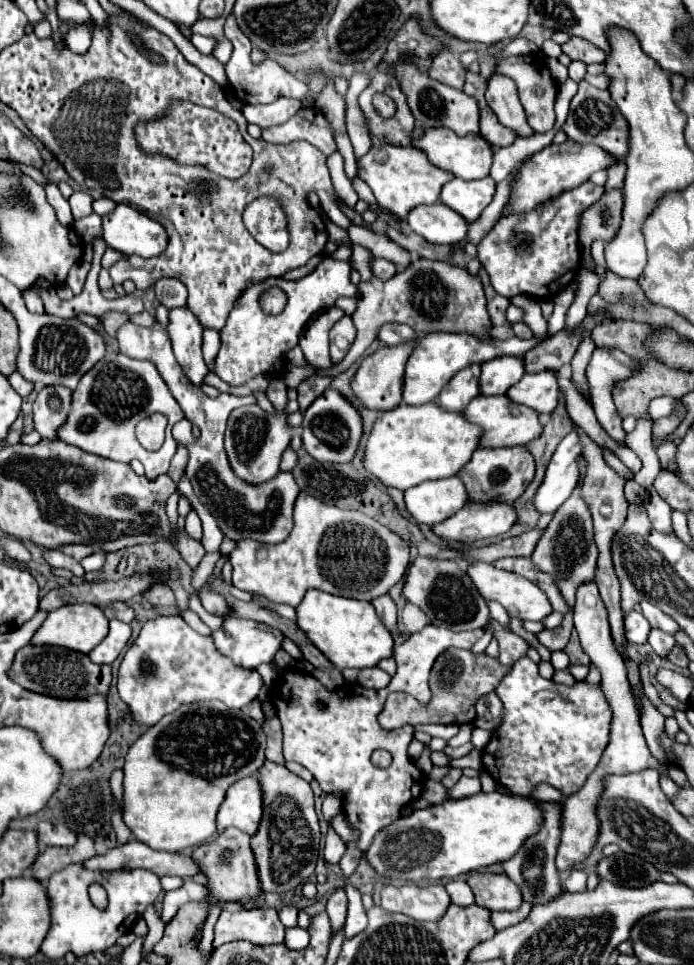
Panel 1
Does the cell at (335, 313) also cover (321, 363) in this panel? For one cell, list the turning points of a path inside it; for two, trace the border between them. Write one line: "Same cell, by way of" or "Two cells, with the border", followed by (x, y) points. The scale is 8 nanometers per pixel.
Same cell, by way of (319, 341)

